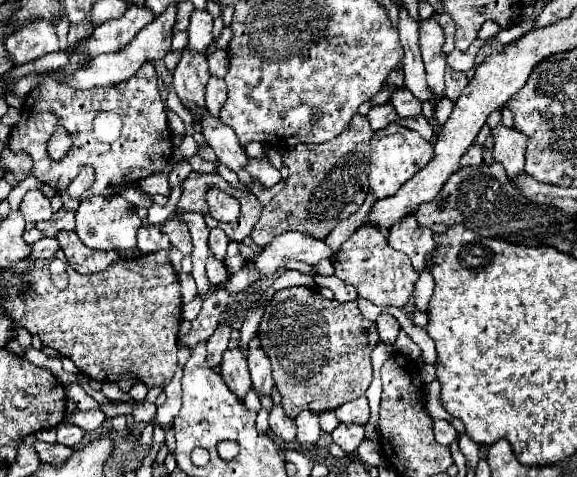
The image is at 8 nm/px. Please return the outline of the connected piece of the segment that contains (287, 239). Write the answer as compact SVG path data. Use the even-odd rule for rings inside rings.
M285 232L279 238L275 238L273 244L265 246L265 250L257 254L257 258L249 260L247 266L259 268L261 276L269 276L279 268L283 268L283 262L289 258L295 258L313 266L323 258L331 258L331 254L333 250L323 240L317 240L301 232Z

